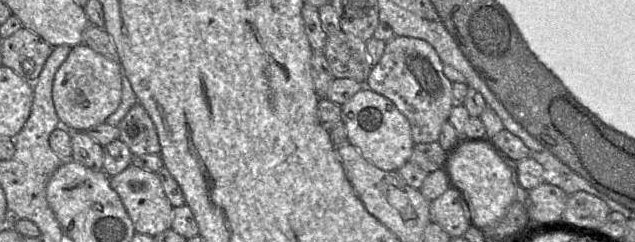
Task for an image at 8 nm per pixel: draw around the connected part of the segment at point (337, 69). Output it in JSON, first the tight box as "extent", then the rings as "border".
{"extent":[324,30,372,83],"border":[[[342,30],[327,35],[324,55],[335,79],[352,79],[365,83],[372,66],[366,42]]]}

